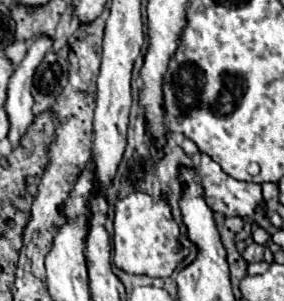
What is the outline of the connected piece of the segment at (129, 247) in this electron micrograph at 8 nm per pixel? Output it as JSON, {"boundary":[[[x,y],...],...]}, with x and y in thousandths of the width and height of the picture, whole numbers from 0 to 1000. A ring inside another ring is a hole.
{"boundary":[[[475,638],[405,678],[398,724],[398,877],[454,910],[511,910],[539,924],[588,924],[623,870],[658,850],[658,824],[630,817],[630,751],[602,718],[602,684],[581,658],[553,678],[525,645]]]}

